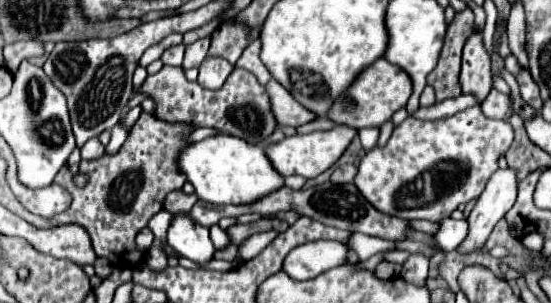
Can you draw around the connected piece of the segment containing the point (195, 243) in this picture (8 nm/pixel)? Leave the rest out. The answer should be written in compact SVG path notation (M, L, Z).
M185 212L175 214L169 232L167 232L169 246L183 258L199 266L207 266L213 260L215 246L209 238L209 228L193 222Z

